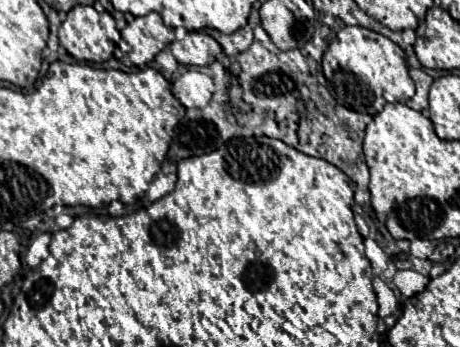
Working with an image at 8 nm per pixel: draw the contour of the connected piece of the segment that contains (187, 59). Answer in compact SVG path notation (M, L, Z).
M189 32L181 42L175 40L169 48L177 62L189 66L207 66L217 60L219 52L223 52L219 42L205 32Z

